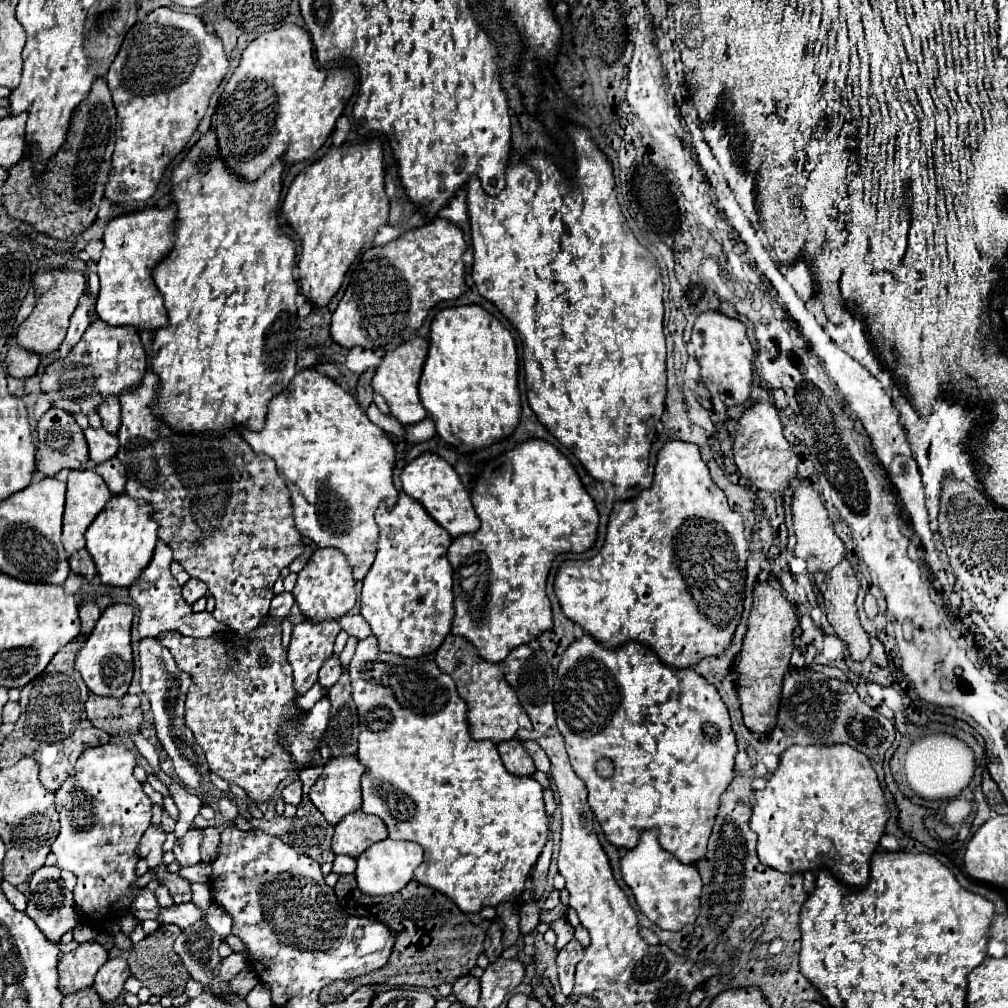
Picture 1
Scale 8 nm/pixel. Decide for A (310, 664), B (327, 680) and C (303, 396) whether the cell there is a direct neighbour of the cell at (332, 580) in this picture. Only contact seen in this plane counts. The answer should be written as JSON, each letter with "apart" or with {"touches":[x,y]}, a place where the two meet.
{"A":{"touches":[320,621]},"B":"apart","C":{"touches":[344,556]}}

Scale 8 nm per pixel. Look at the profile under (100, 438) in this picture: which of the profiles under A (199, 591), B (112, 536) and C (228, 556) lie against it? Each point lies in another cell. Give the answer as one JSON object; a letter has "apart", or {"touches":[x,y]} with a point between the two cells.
{"A":"apart","B":"apart","C":{"touches":[118,445]}}

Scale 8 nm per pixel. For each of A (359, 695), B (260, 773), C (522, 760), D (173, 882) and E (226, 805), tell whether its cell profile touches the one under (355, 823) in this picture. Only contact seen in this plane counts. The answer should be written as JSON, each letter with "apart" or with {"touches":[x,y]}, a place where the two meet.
{"A":{"touches":[377,817]},"B":"apart","C":"apart","D":"apart","E":"apart"}

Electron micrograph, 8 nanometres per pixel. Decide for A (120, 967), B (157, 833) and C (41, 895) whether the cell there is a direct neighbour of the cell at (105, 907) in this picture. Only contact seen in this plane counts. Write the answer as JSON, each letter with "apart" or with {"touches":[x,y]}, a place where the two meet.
{"A":"apart","B":{"touches":[139,842]},"C":{"touches":[76,906]}}

